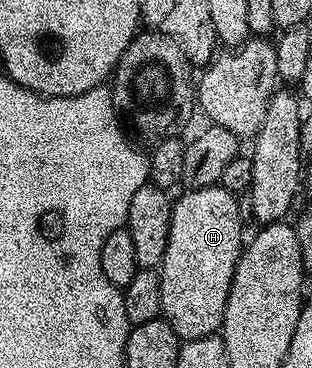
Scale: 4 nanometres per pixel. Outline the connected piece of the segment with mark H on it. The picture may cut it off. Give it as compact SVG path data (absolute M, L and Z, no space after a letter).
M222 188L184 189L183 195L174 199L169 220L169 244L165 244L165 256L157 273L161 280L162 317L183 342L201 340L213 332L221 322L221 311L227 303L227 288L235 275L237 256L243 253L245 223L235 212L236 195Z

